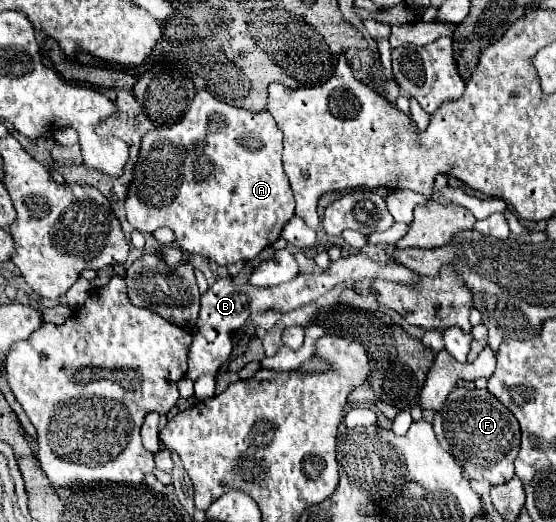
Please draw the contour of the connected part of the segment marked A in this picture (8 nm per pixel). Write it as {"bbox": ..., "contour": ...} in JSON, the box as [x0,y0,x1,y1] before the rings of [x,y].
{"bbox":[124,90,294,266],"contour":[[[202,90],[192,98],[190,108],[180,122],[168,126],[168,128],[154,128],[142,138],[142,148],[138,154],[138,162],[134,166],[134,178],[130,182],[124,208],[126,208],[128,222],[134,230],[144,234],[144,232],[154,232],[156,228],[168,226],[176,234],[176,244],[188,254],[200,254],[200,256],[208,258],[210,262],[216,262],[218,266],[230,266],[230,264],[236,264],[238,260],[252,260],[266,246],[270,246],[272,242],[276,242],[280,238],[284,224],[294,216],[294,196],[292,196],[288,178],[286,178],[284,168],[282,168],[282,132],[278,130],[278,126],[268,110],[250,112],[244,108],[236,108],[236,106],[230,106],[230,104],[216,100],[210,92]]]}

